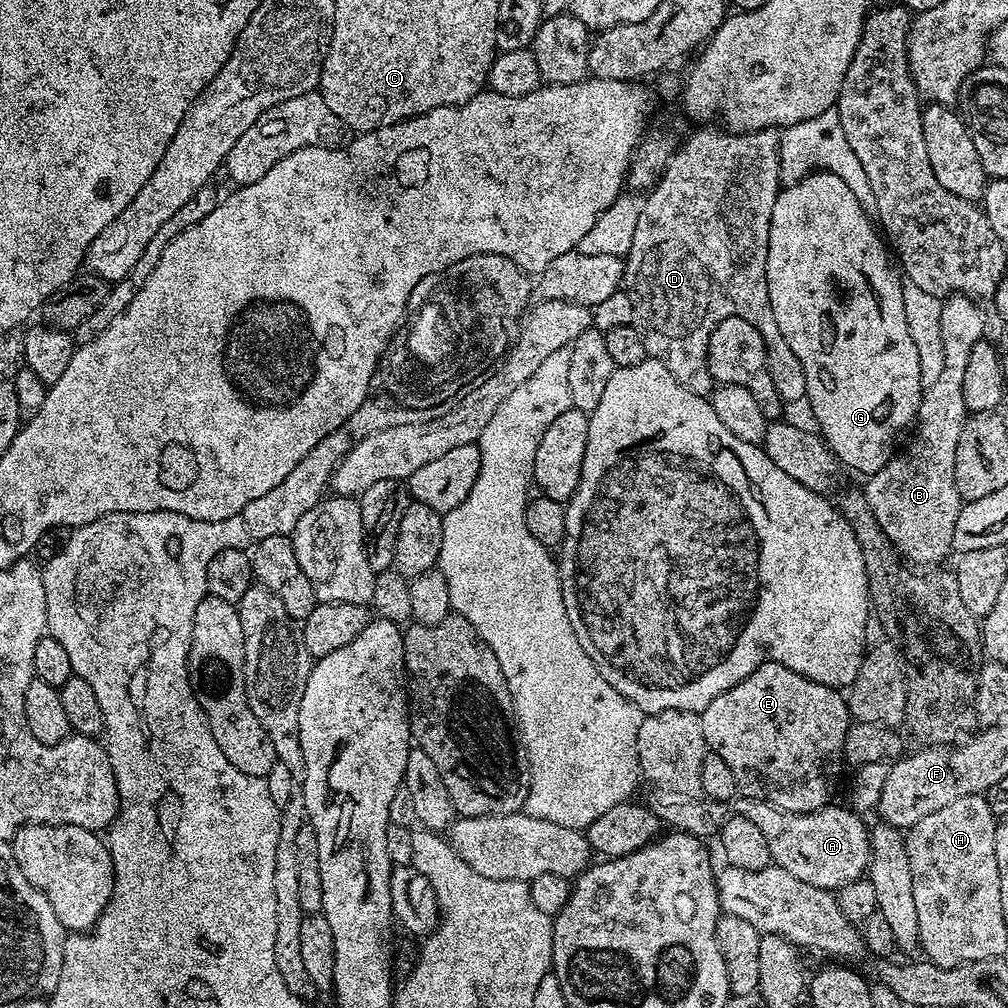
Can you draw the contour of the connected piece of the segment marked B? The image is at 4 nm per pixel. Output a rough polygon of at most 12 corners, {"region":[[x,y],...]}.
{"region":[[973,297],[942,303],[942,374],[916,437],[862,488],[885,541],[916,566],[953,551],[962,382],[985,339]]}

